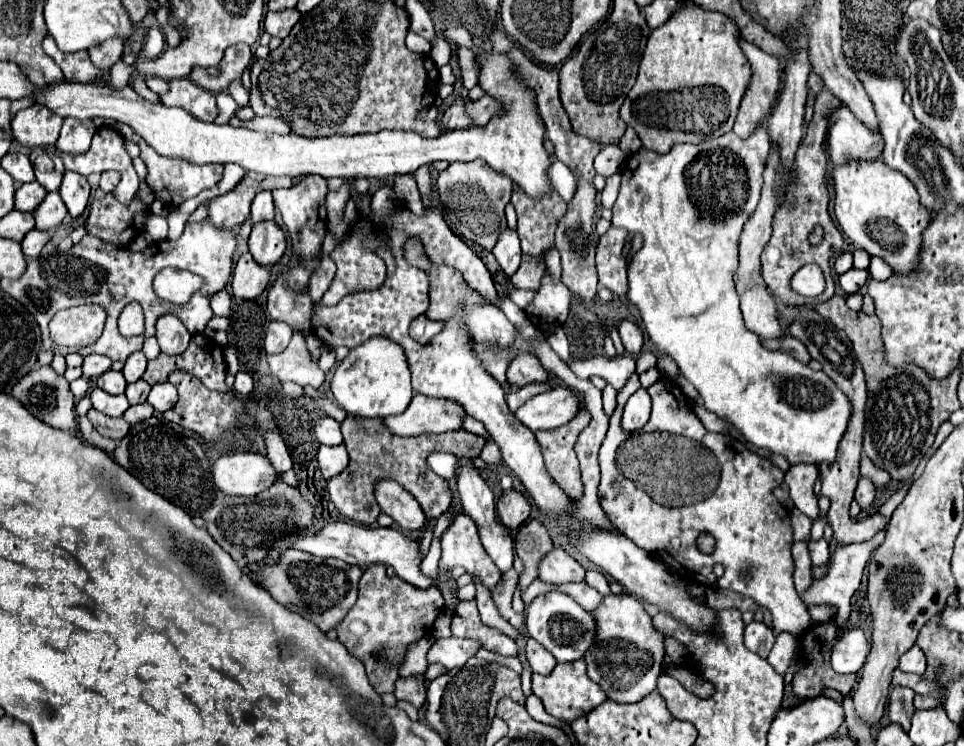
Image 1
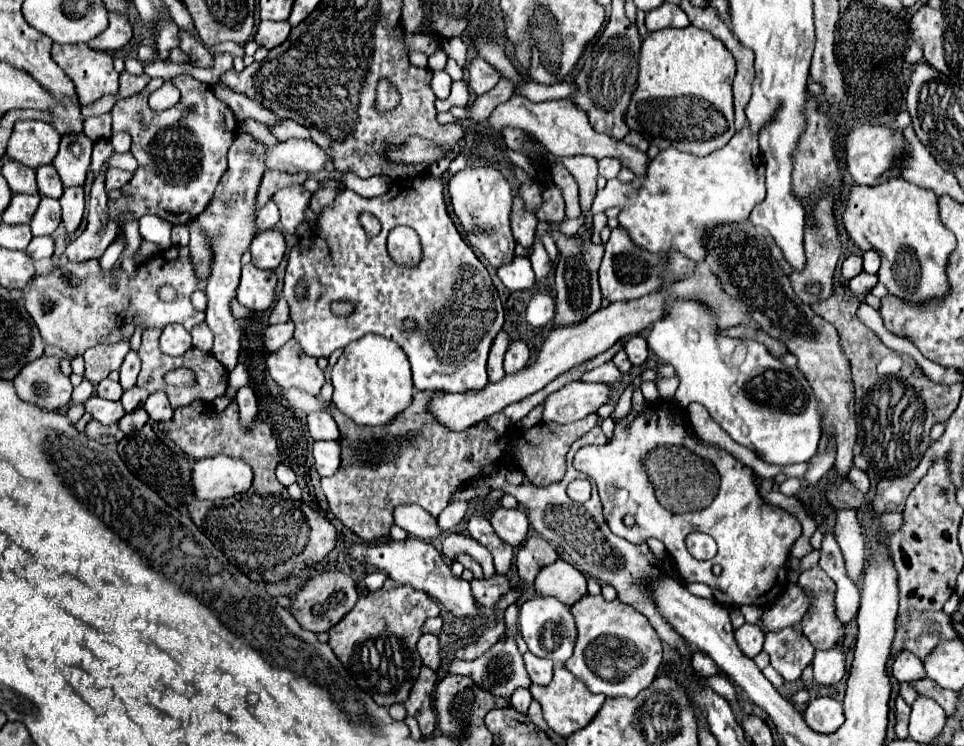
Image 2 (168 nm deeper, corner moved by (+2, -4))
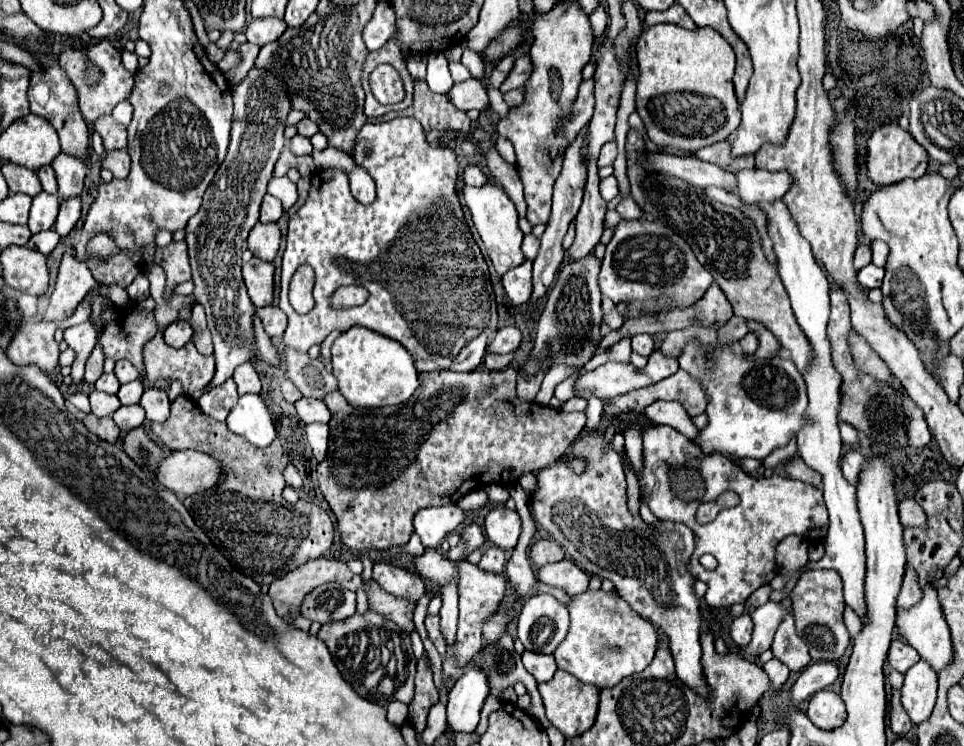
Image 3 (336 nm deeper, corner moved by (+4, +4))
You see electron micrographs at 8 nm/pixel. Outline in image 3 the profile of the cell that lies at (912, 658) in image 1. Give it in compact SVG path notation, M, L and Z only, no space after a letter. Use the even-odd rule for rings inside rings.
M893 640L891 648L889 648L889 666L901 674L905 674L913 664L917 664L917 660L921 660L921 656L917 654L917 650L913 646L909 646L903 640Z

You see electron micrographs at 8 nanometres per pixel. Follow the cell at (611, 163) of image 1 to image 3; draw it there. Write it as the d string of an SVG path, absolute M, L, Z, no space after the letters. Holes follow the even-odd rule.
M609 142L601 148L601 156L599 156L599 166L611 166L617 158L617 144L615 142Z

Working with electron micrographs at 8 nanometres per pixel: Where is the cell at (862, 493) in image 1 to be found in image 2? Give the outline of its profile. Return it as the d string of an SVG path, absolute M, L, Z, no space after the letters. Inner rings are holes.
M855 466L849 470L847 480L849 480L849 482L851 482L859 492L863 492L863 494L869 490L869 478L867 478L867 474L865 474L863 470L855 468Z

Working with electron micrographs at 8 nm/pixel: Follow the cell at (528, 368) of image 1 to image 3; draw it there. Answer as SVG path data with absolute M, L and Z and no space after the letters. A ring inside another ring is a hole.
M505 326L499 328L495 338L489 344L489 352L497 352L497 354L511 354L519 348L521 344L521 330L515 326Z

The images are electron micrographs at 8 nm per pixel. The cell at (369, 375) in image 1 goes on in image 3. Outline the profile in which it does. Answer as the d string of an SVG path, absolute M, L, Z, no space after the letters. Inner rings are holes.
M349 328L331 346L333 354L333 374L339 380L339 392L355 408L383 408L397 406L419 388L417 370L413 368L413 358L401 344L373 332L369 328Z

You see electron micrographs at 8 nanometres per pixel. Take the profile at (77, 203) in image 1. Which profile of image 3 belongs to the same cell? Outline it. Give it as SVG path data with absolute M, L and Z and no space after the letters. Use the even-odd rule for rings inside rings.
M73 196L69 200L61 200L61 206L59 206L59 216L57 216L57 232L61 236L67 236L71 232L71 228L75 226L75 222L79 220L81 216L81 198L79 196Z

